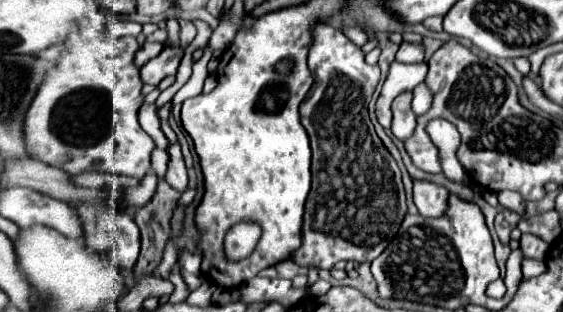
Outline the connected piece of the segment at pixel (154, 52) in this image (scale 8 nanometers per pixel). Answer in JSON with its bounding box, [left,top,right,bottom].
[135,42,165,68]

